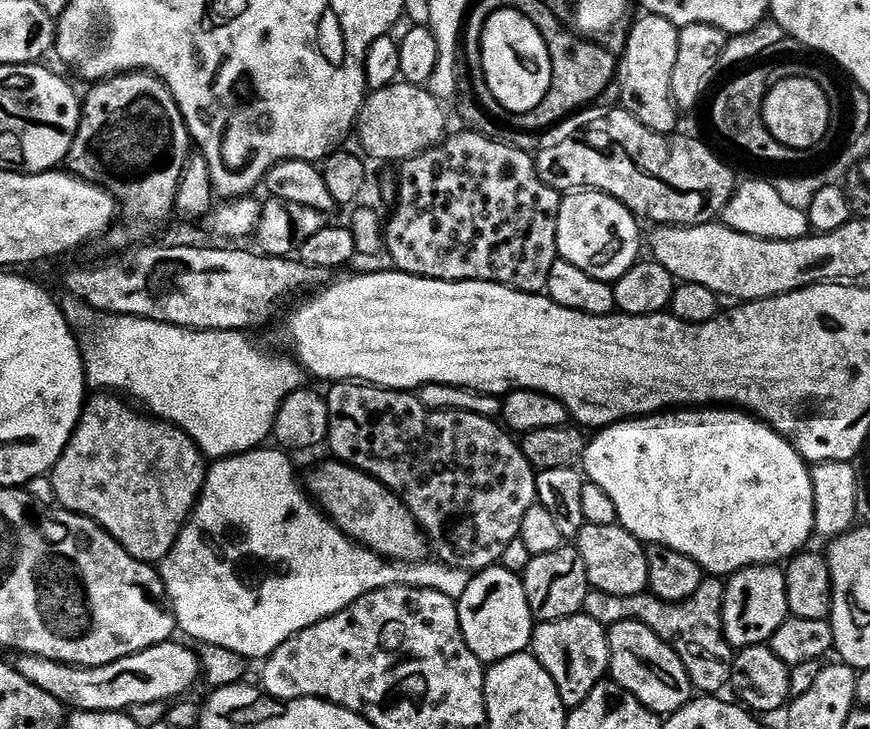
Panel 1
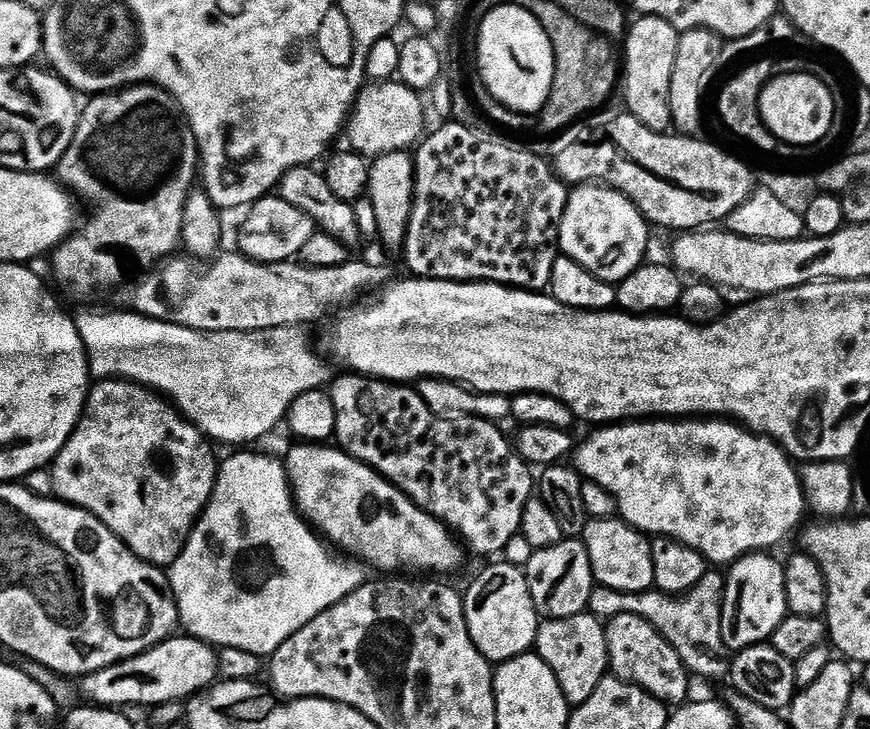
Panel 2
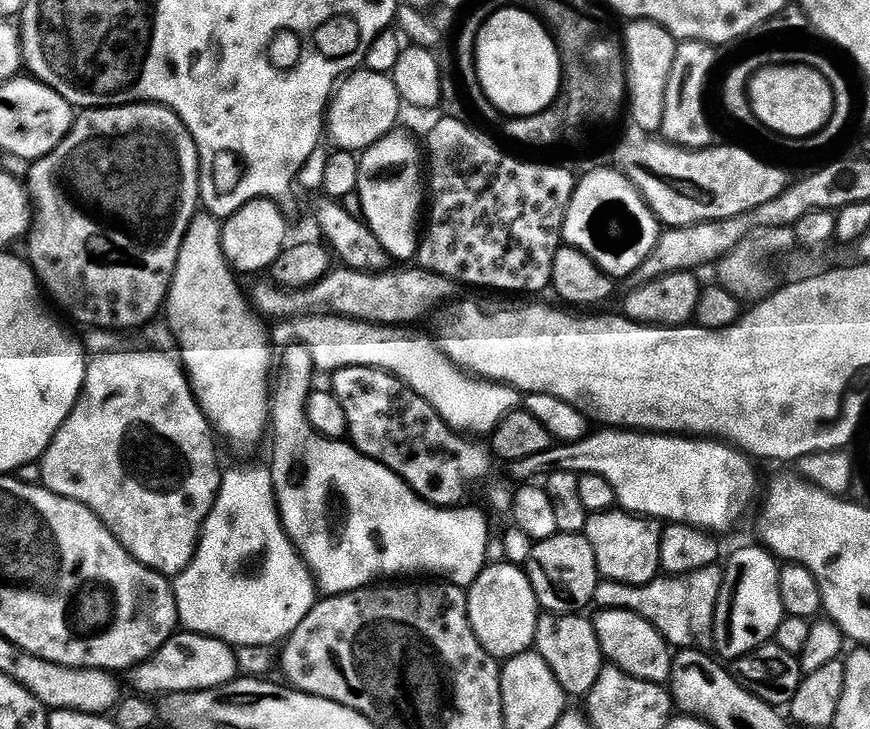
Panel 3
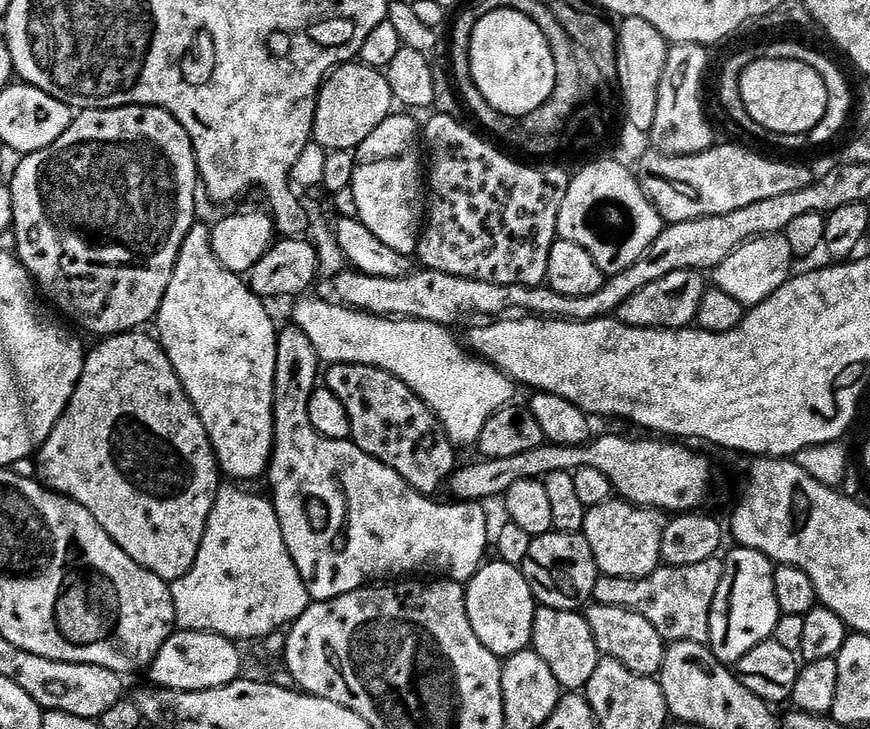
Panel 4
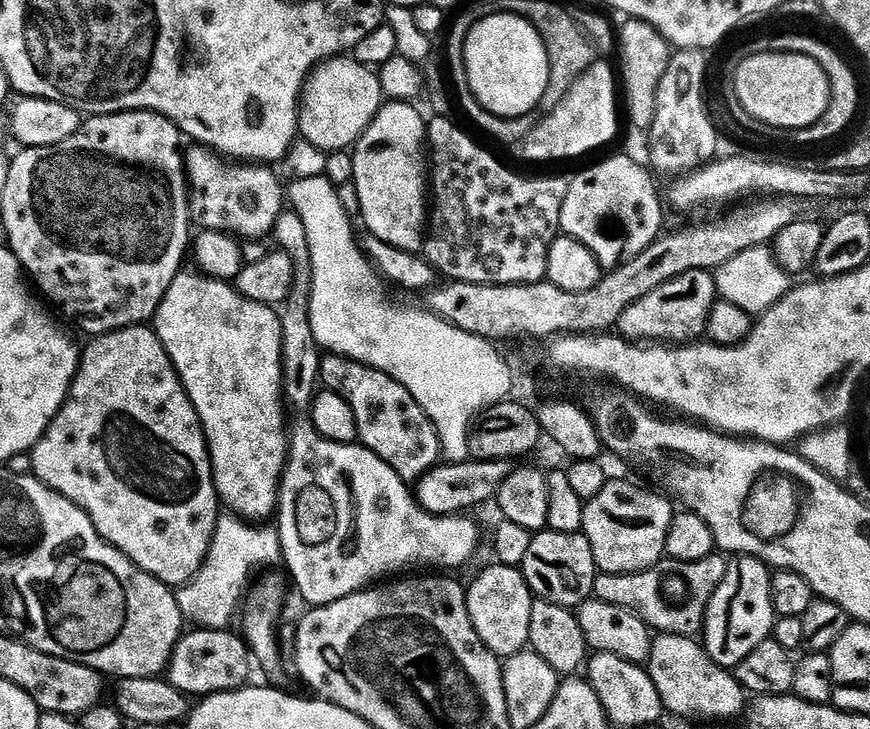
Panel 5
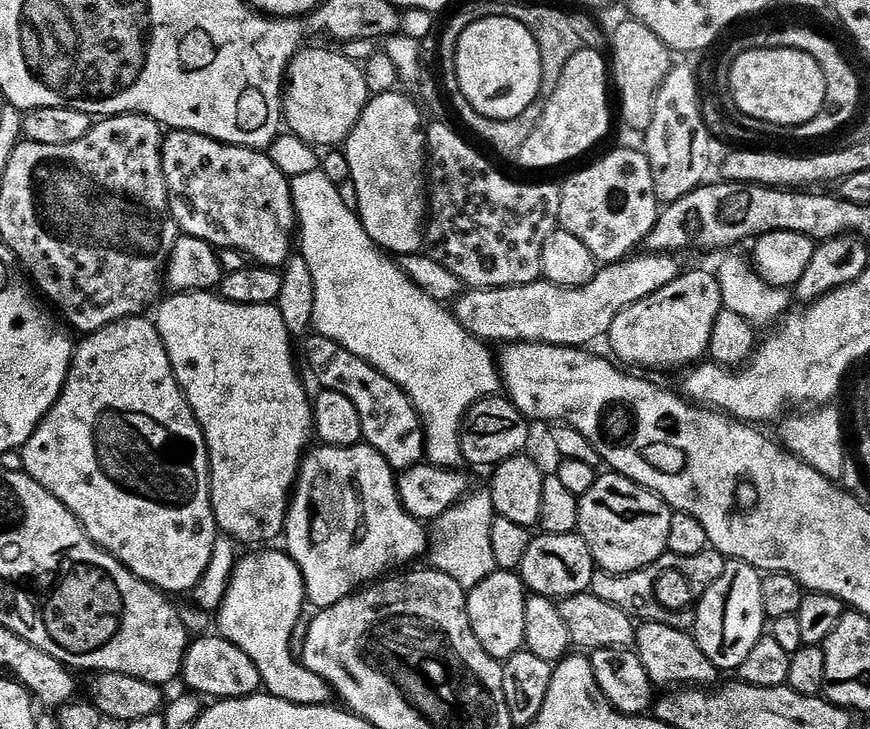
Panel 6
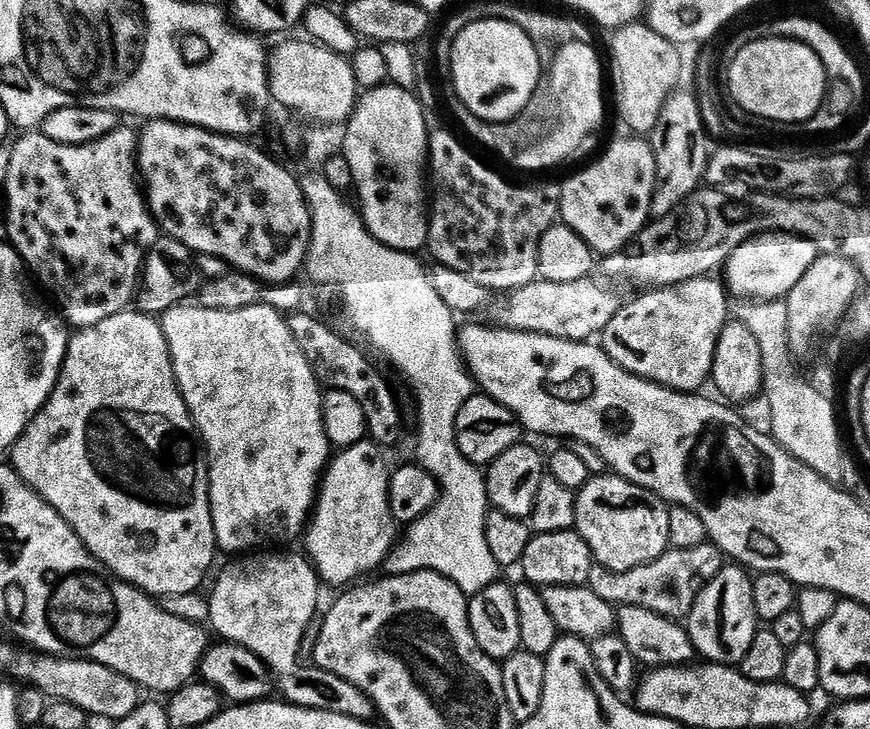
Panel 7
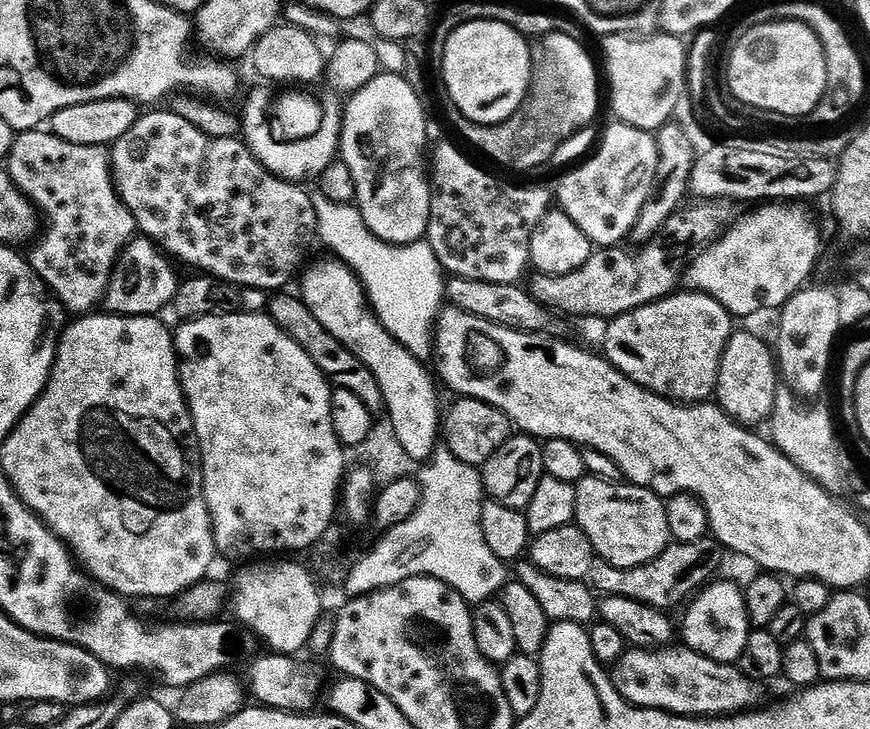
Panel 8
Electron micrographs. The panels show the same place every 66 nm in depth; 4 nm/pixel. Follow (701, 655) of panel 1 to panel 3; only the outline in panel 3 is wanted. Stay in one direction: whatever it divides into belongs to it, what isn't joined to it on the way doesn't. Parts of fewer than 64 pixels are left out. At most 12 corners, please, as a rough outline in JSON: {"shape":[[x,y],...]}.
{"shape":[[724,570],[601,579],[597,609],[626,610],[673,649],[708,650]]}

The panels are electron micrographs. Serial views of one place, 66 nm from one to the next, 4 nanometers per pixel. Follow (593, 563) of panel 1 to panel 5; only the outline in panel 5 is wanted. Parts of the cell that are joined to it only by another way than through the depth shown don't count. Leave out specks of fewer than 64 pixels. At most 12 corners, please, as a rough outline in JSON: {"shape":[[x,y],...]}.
{"shape":[[609,478],[584,506],[600,572],[665,559],[674,507]]}

